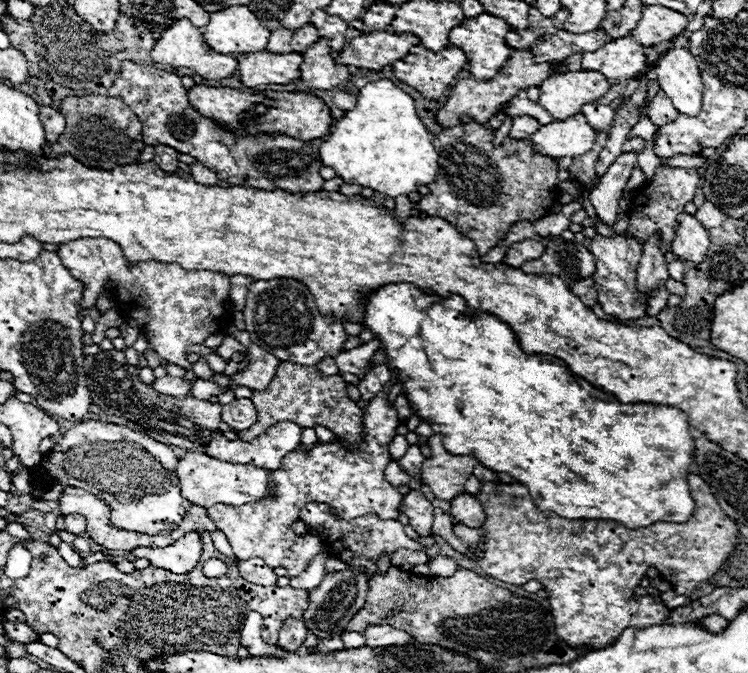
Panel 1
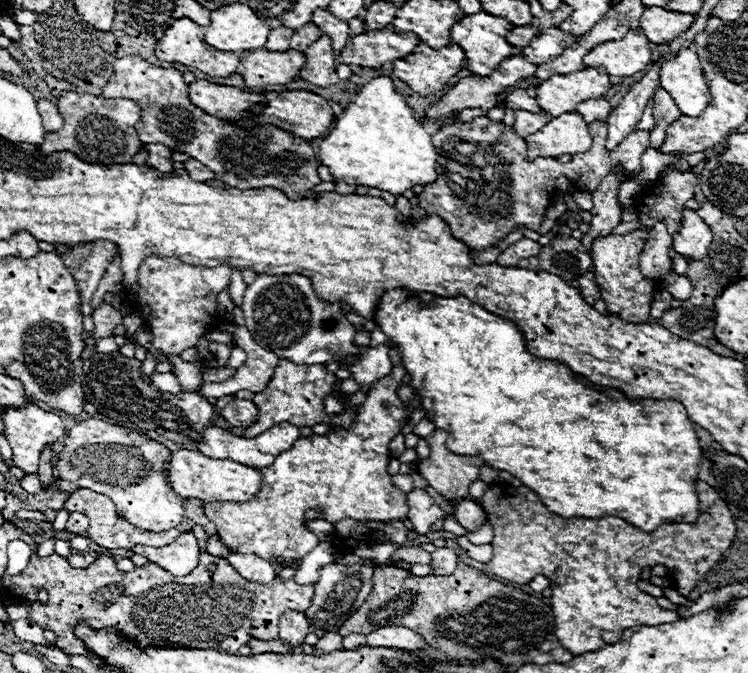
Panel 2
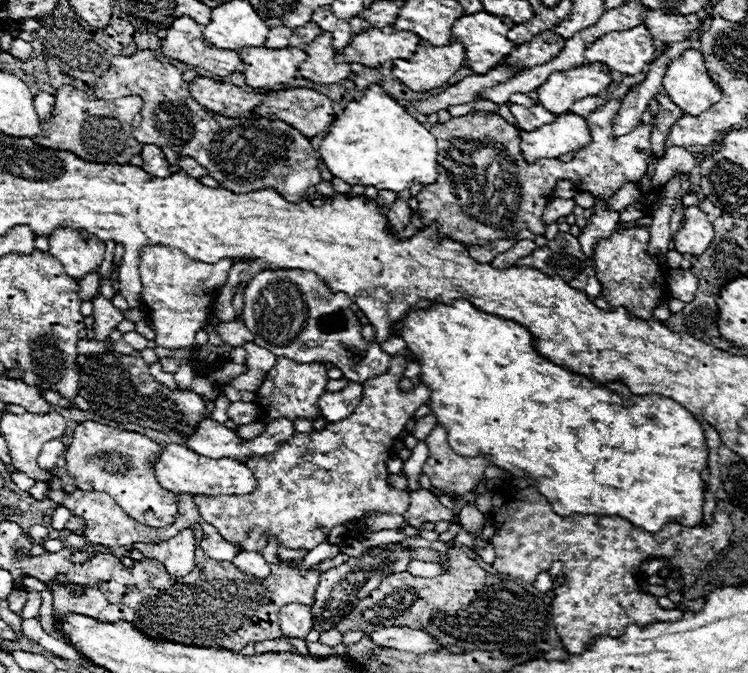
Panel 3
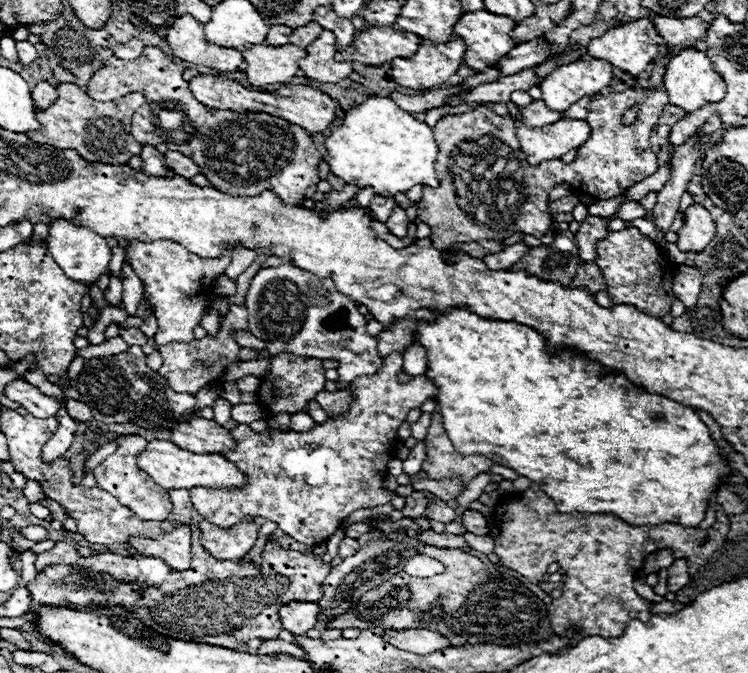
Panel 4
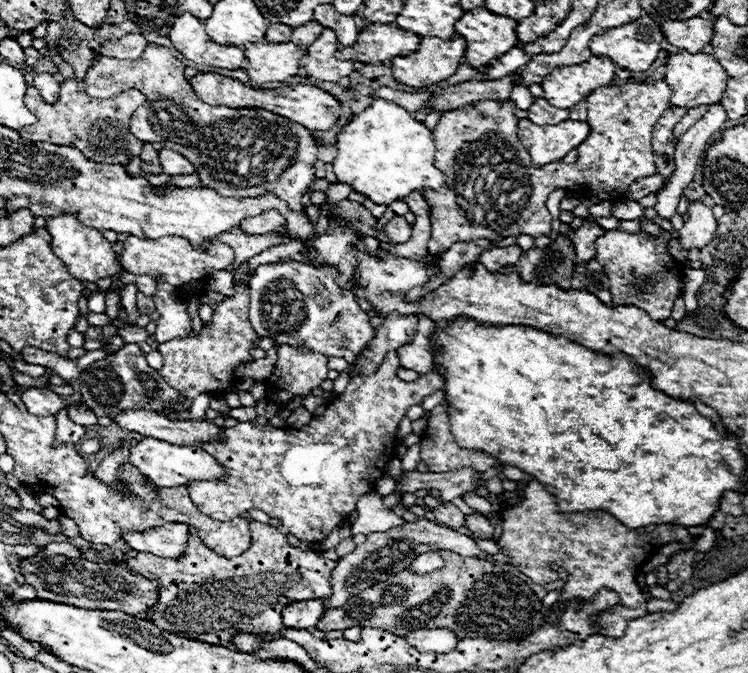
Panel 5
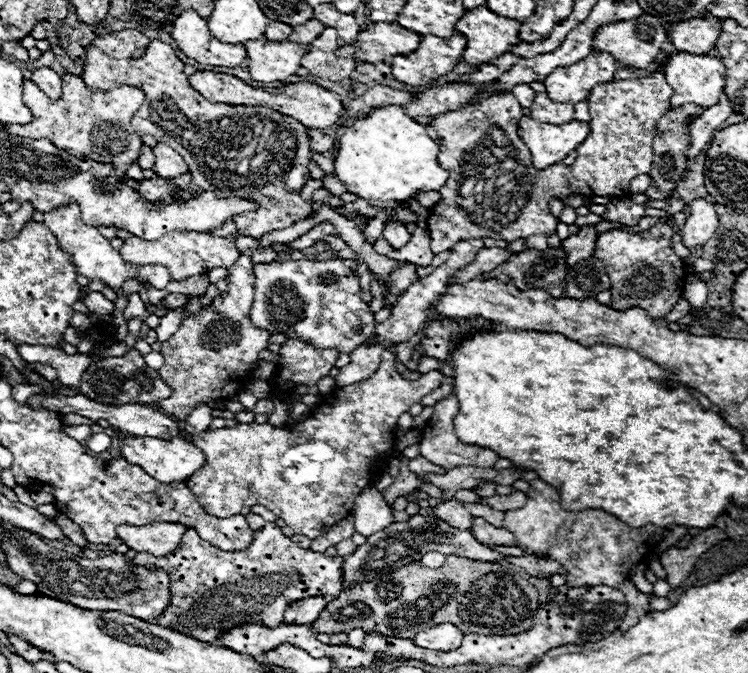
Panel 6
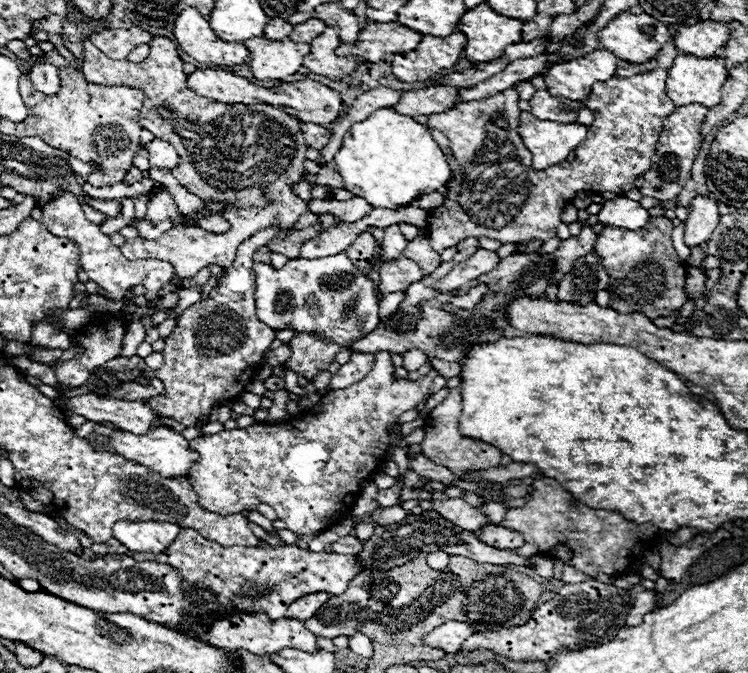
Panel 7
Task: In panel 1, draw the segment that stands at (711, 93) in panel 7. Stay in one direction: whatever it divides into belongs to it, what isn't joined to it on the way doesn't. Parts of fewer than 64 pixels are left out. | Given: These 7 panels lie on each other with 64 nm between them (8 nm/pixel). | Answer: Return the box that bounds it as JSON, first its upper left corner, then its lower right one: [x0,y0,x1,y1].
[654,48,704,116]

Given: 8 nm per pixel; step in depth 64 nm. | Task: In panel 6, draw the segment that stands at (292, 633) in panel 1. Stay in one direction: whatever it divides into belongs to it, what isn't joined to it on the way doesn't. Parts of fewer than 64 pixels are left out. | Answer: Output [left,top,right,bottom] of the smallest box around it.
[284,596,328,626]

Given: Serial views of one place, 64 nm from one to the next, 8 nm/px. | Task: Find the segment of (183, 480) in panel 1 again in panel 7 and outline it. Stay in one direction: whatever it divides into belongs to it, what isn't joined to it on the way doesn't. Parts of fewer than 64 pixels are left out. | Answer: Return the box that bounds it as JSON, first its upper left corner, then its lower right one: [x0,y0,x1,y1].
[108,426,196,476]

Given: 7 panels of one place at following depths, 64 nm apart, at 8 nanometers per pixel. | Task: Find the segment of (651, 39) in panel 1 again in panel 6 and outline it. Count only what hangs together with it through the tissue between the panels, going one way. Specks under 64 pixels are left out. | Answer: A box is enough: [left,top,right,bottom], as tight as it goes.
[668,18,722,54]

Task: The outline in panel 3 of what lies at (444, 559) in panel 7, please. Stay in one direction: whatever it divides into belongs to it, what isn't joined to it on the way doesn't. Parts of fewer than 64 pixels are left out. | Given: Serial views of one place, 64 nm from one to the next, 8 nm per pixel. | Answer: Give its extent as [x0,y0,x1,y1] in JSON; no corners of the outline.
[408,560,444,578]

